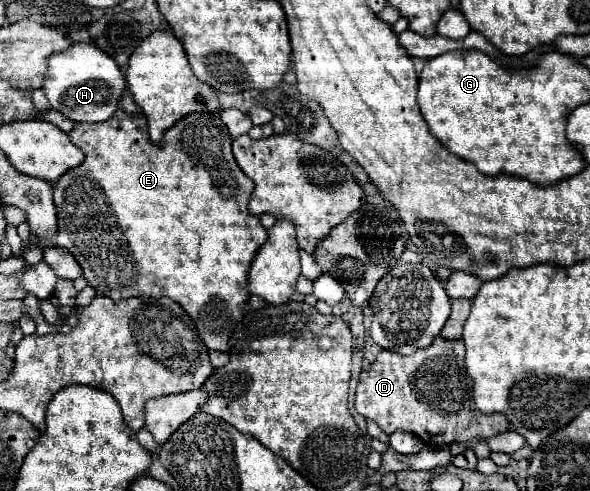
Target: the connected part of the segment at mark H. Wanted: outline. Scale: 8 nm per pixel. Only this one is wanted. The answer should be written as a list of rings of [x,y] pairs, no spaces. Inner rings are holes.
[[[75,42],[75,46],[67,48],[65,52],[53,54],[49,58],[49,68],[45,76],[45,94],[53,106],[53,110],[61,112],[73,122],[105,122],[115,114],[119,108],[123,90],[127,82],[119,68],[119,64],[109,56],[103,54],[93,44]]]

